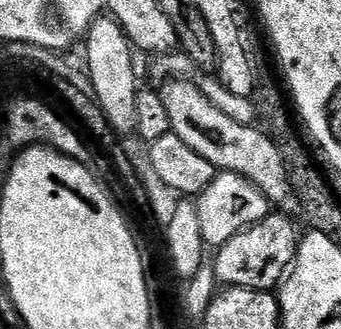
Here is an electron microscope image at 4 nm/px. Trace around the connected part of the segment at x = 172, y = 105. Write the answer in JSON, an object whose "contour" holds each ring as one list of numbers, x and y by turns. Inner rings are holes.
{"contour":[[169,78,160,85,163,106,167,106,169,127,191,150,203,154,207,162,211,162,223,172,237,173,250,180,265,195,270,205,282,204,282,209,294,207,295,197,289,186,289,175,278,148,266,133,255,127,239,123,235,118,227,118,219,106,203,94,203,90,189,78]]}

